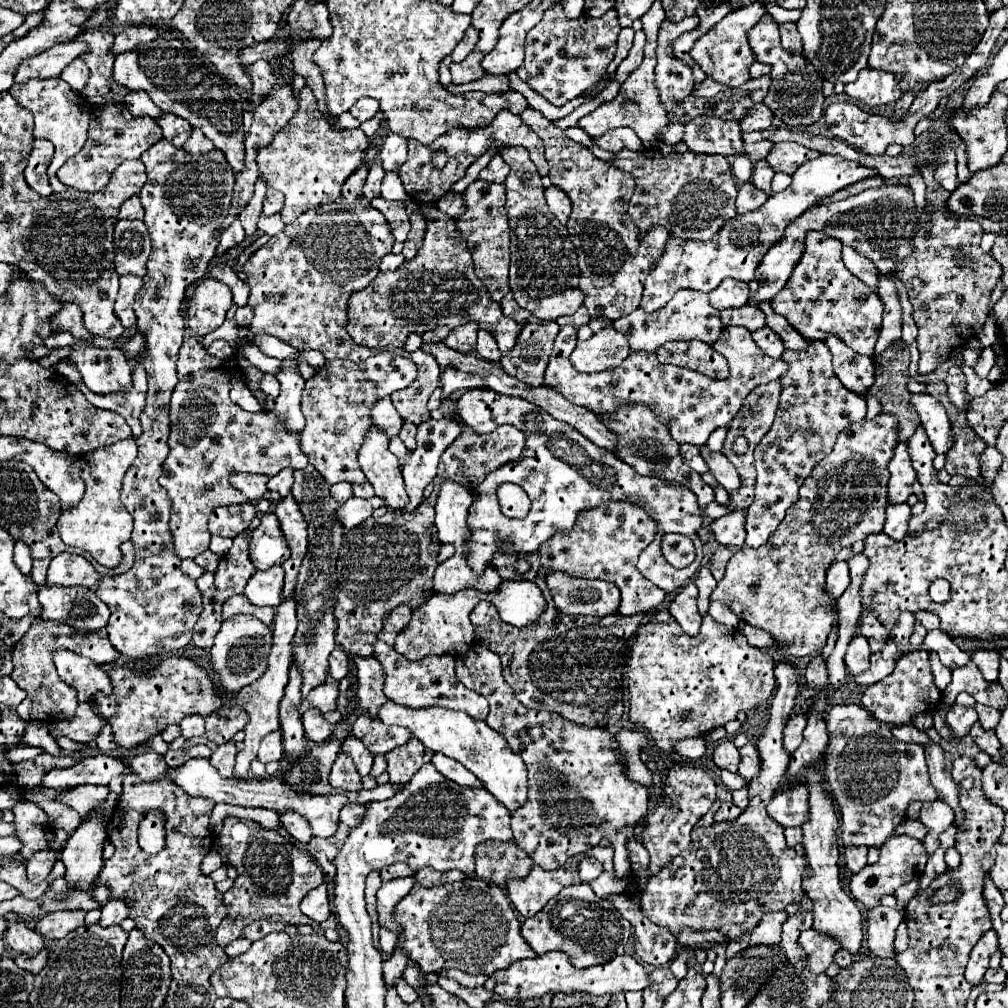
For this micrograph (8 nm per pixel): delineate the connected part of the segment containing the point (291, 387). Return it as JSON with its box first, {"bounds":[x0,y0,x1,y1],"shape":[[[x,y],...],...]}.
{"bounds":[273,361,305,431],"shape":[[[281,361],[281,369],[275,377],[281,383],[281,393],[275,399],[273,413],[287,417],[285,427],[289,427],[289,431],[303,431],[305,417],[301,413],[301,391],[305,379],[299,373],[299,361]]]}

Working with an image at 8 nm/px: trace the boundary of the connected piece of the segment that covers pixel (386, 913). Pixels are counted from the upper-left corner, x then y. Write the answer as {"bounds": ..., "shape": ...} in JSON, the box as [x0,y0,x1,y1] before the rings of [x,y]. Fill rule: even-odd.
{"bounds":[377,877,415,937],"shape":[[[399,877],[399,879],[385,881],[381,885],[381,889],[377,891],[379,923],[381,923],[381,927],[393,931],[397,937],[403,933],[403,927],[393,919],[393,911],[395,911],[395,905],[409,893],[413,883],[415,883],[413,877]]]}

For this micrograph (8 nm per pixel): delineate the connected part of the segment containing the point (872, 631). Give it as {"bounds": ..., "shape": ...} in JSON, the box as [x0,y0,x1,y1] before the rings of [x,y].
{"bounds":[861,615,889,653],"shape":[[[867,615],[861,619],[861,635],[869,641],[871,645],[871,653],[879,653],[883,649],[883,645],[889,641],[889,631],[885,627],[881,627],[881,623],[877,623],[877,617]]]}

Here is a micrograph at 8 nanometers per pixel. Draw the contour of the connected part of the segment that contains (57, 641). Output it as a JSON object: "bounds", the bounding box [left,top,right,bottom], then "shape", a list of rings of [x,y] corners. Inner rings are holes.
{"bounds":[11,617,119,723],"shape":[[[37,617],[33,621],[33,627],[29,629],[29,635],[17,643],[13,649],[13,665],[15,668],[11,671],[11,679],[27,691],[27,699],[17,707],[17,713],[25,721],[43,721],[43,723],[57,723],[57,721],[71,721],[77,709],[75,693],[73,687],[63,683],[55,671],[53,665],[53,651],[57,649],[69,649],[73,653],[79,653],[87,659],[91,659],[95,665],[105,665],[111,663],[119,657],[115,647],[107,639],[107,629],[99,629],[93,633],[81,633],[75,629],[69,629],[67,625],[53,623],[53,621],[43,621]]]}

